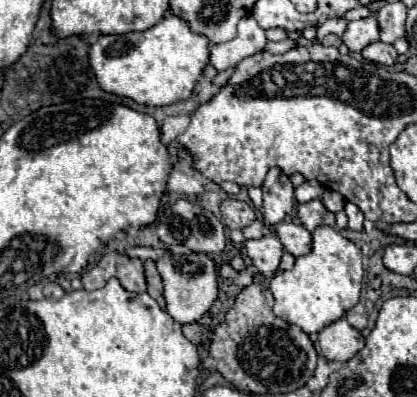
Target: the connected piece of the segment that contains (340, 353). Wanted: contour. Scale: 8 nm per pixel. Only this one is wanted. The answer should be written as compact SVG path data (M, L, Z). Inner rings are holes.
M338 319L318 333L318 349L328 363L346 363L362 347L364 337L346 319Z

